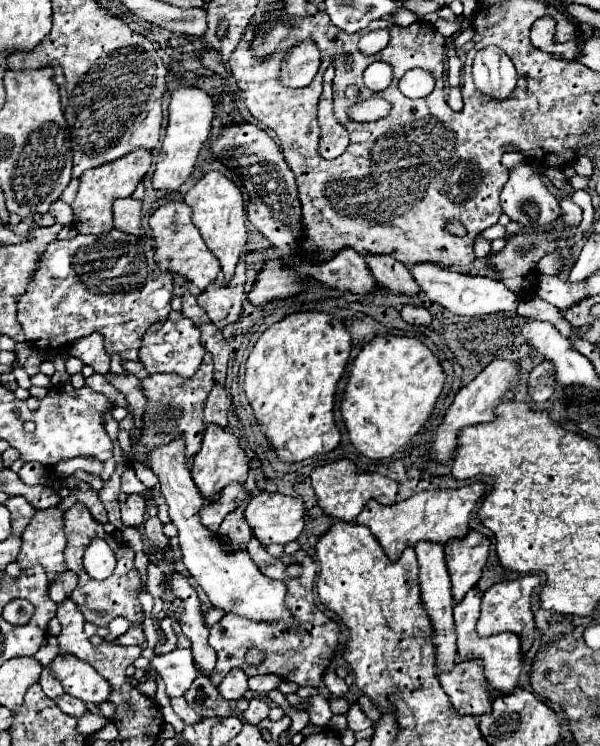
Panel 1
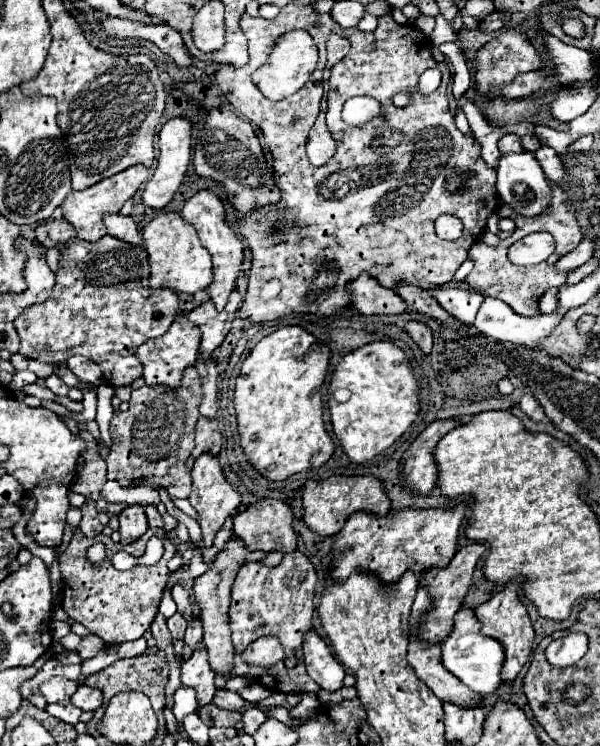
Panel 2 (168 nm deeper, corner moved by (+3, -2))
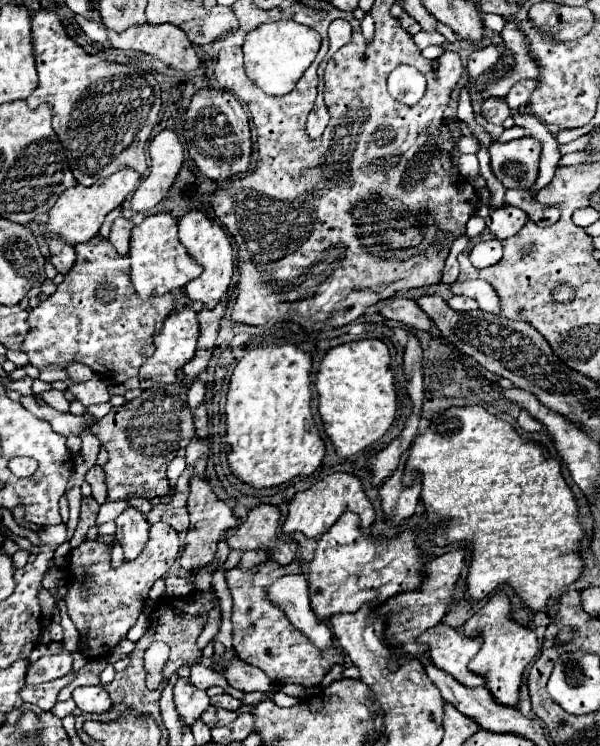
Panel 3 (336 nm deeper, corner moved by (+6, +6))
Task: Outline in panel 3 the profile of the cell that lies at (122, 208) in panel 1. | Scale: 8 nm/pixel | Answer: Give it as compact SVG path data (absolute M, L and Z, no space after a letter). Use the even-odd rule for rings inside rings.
M116 218L112 224L112 232L110 232L110 242L116 248L118 254L128 254L128 242L130 242L130 232L132 232L132 224L126 218Z

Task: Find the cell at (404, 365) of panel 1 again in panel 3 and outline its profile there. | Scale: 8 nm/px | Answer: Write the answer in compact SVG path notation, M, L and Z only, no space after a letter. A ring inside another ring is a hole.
M356 340L332 348L316 372L318 414L338 456L352 456L386 434L396 416L390 350L382 340Z

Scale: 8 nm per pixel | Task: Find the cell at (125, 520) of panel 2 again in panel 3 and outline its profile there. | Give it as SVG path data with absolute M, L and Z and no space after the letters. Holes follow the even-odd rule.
M126 508L116 518L116 540L124 548L124 560L138 558L138 554L144 550L144 544L148 542L148 530L150 524L134 508Z

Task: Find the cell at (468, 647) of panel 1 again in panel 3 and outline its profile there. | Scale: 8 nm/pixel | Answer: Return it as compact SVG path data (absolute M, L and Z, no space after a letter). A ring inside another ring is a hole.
M438 624L426 632L422 632L416 638L418 644L426 644L430 648L430 662L450 674L454 680L458 680L464 686L476 688L484 686L482 678L476 674L470 674L468 662L476 656L480 650L480 638L466 638L458 630Z

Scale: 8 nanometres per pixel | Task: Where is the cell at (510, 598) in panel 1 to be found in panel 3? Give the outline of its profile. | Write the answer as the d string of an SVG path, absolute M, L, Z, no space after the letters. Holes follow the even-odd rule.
M504 592L494 594L462 628L462 634L468 638L474 638L476 634L482 638L480 652L470 660L468 668L470 672L482 676L486 680L486 688L494 696L494 700L502 706L516 706L520 700L520 682L524 668L530 664L530 660L538 654L538 638L532 630L516 624L510 620L510 600Z

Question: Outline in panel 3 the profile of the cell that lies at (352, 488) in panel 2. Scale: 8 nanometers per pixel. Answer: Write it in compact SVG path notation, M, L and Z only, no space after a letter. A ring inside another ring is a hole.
M336 472L332 476L326 476L324 480L320 480L318 484L314 484L310 490L306 492L298 492L288 508L288 516L286 522L282 526L284 534L294 534L300 532L308 538L318 538L324 532L330 530L330 526L344 514L344 512L354 512L360 516L360 526L368 528L374 520L374 508L368 500L368 496L362 490L362 482L352 476L352 474L344 474L344 472Z

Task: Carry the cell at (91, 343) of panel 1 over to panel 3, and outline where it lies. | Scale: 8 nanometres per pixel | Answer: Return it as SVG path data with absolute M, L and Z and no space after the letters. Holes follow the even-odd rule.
M80 362L68 366L68 368L66 368L66 374L68 374L68 378L70 378L74 384L86 382L86 380L90 380L90 378L94 376L94 372L92 372L86 364L80 364Z

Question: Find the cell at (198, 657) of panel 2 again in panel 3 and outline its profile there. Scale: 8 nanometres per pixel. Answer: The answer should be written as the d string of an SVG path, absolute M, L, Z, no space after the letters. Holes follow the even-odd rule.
M178 680L174 686L174 704L186 726L192 726L200 714L210 706L210 698L204 690L194 688L186 680Z

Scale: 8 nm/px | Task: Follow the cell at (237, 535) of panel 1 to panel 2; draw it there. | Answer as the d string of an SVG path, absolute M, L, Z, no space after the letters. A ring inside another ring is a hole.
M231 534L231 538L227 540L225 548L215 556L215 560L211 562L211 566L207 568L207 572L199 578L195 578L195 586L193 586L193 592L195 592L195 600L197 600L197 606L201 610L201 624L203 624L203 642L207 646L207 652L209 652L209 664L215 672L219 674L229 674L231 666L233 666L233 644L231 644L231 638L229 638L229 616L227 616L227 610L229 610L229 602L231 602L231 586L235 582L235 574L239 570L239 566L245 562L247 558L247 546L245 542L241 542L241 538L235 538L235 534Z

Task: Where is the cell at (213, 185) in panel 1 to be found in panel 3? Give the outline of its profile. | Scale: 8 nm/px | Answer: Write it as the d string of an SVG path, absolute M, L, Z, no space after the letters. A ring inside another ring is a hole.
M192 210L188 212L184 218L180 218L178 222L178 236L180 236L180 242L184 244L184 248L188 250L188 254L204 268L204 272L190 280L184 288L186 296L194 302L202 302L204 308L214 308L222 296L226 294L228 286L230 286L230 280L232 280L232 272L234 272L234 248L224 232L222 226L214 224L206 212L202 210Z

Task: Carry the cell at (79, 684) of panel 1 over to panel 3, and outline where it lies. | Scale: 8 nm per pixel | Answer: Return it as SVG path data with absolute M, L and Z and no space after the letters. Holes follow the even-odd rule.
M82 686L76 688L72 694L72 700L82 712L92 712L92 714L102 714L108 712L112 706L112 700L108 692L102 686Z

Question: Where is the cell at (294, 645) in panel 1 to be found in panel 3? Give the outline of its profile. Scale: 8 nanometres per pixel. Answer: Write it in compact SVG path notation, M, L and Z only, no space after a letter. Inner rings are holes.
M294 560L290 566L274 566L274 562L264 562L254 566L252 570L232 568L226 572L228 588L234 598L232 606L232 624L234 624L234 650L240 660L248 662L250 666L260 668L266 676L276 684L300 684L300 686L316 686L322 678L336 666L344 664L344 654L340 648L330 646L328 650L318 650L300 630L296 630L286 614L278 610L272 602L266 600L266 590L274 580L282 574L292 574L300 570L300 564Z

